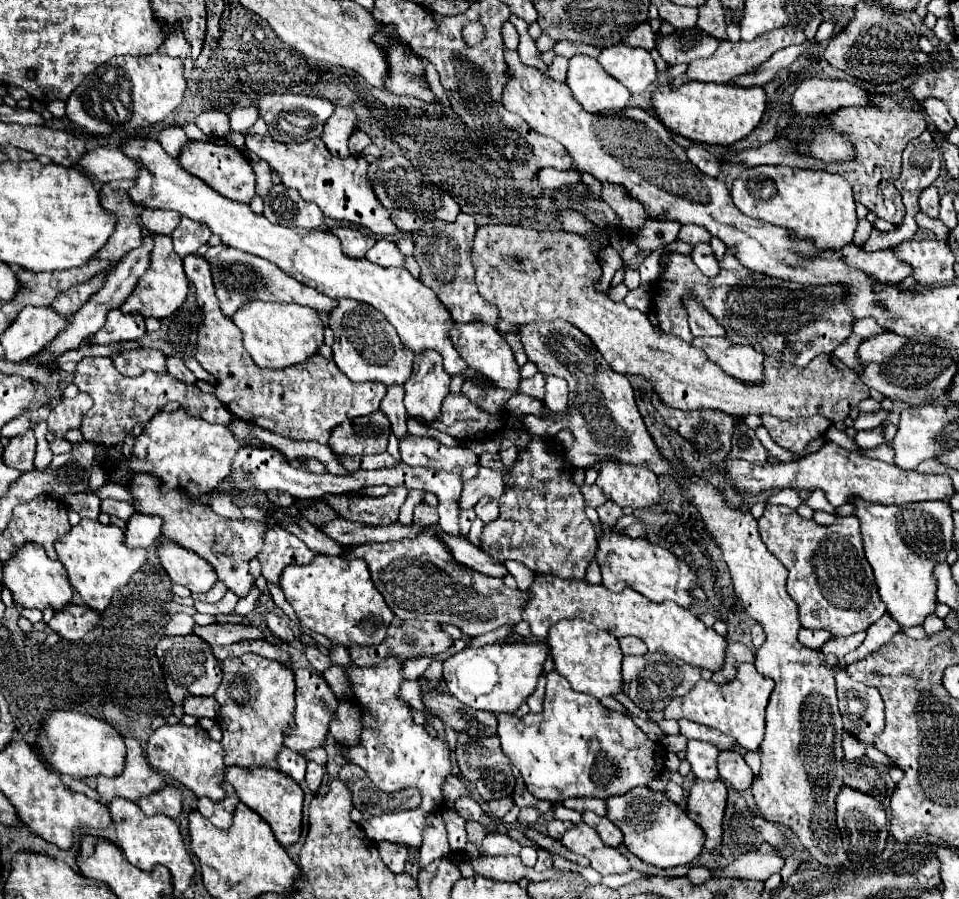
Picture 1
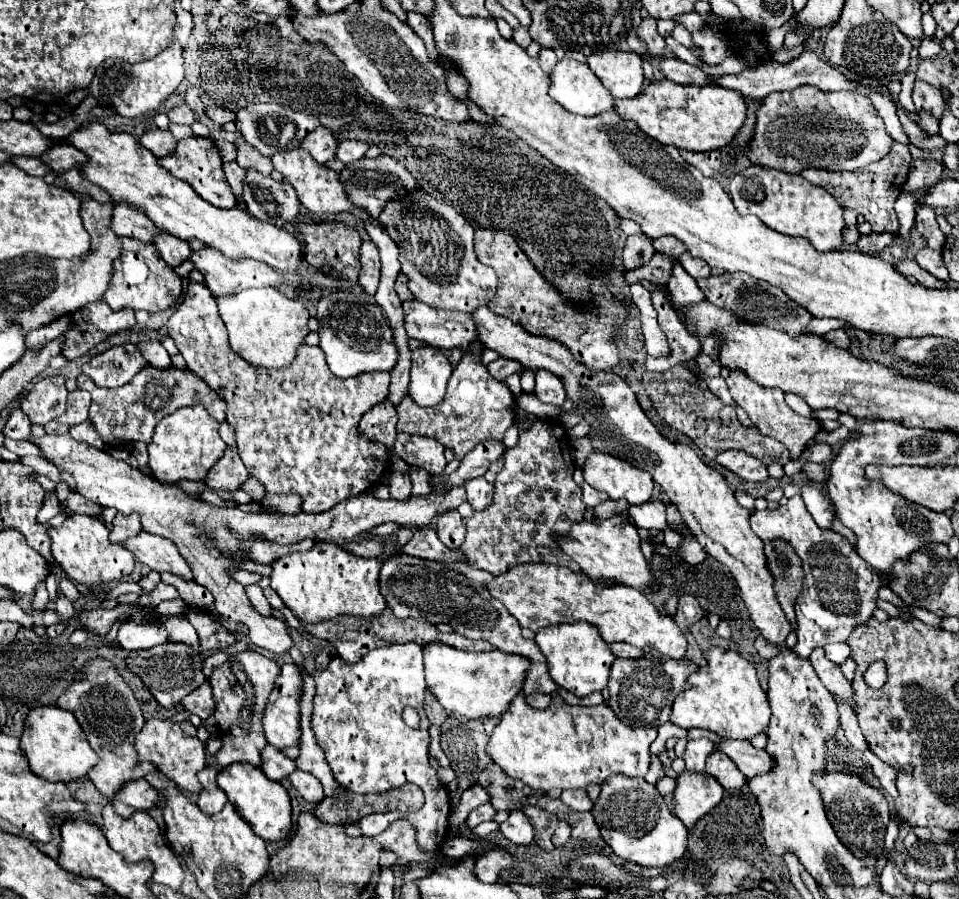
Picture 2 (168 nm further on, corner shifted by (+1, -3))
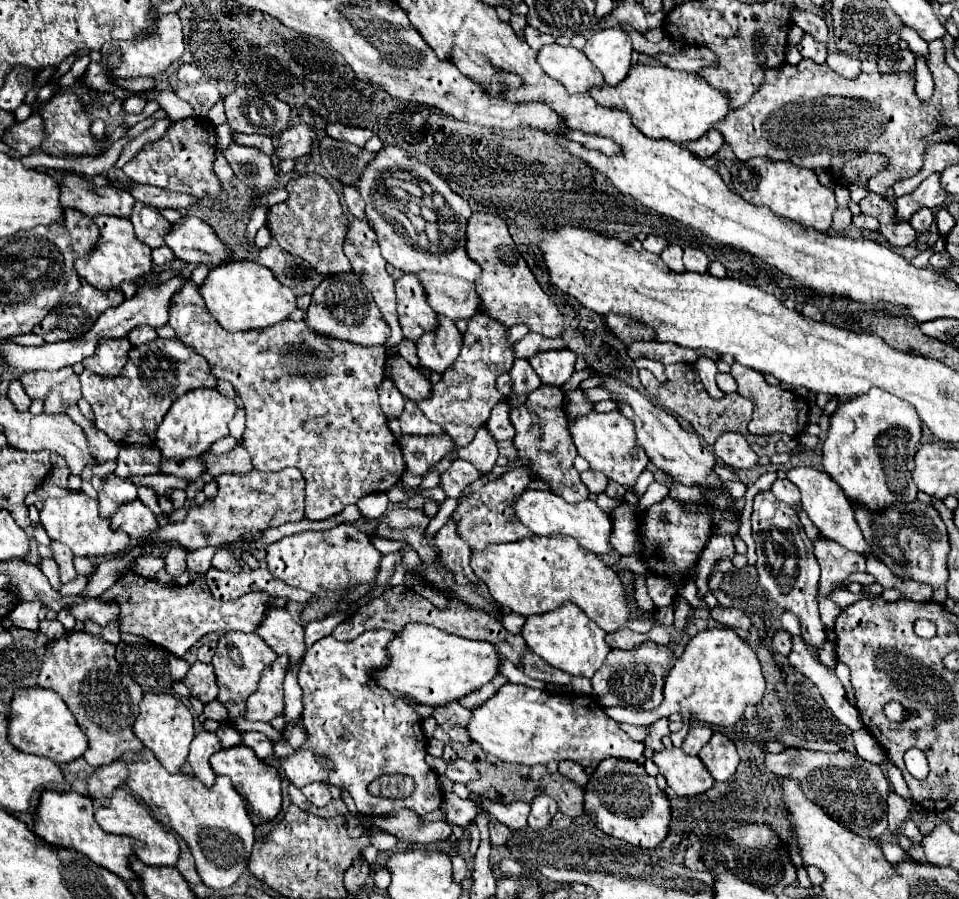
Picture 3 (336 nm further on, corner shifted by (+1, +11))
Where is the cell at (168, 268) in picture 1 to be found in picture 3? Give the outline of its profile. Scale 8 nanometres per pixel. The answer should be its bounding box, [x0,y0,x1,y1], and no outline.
[76,216,152,292]

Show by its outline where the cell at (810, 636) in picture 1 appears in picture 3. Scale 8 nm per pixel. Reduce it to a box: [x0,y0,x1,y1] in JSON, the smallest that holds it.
[780,612,800,636]

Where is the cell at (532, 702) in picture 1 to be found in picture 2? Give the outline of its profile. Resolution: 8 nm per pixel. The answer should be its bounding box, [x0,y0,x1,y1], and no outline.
[380,554,558,694]

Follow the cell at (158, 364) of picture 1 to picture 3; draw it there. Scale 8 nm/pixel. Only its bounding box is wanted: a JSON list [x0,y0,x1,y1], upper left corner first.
[82,338,132,378]

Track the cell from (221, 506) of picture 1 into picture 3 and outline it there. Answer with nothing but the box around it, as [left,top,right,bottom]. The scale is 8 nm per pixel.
[114,444,162,478]

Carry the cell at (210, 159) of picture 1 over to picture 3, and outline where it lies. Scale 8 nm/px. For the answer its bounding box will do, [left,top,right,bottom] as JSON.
[122,116,224,200]

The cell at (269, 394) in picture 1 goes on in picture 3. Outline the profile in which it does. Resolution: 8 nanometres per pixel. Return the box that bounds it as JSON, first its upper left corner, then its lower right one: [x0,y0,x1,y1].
[170,278,404,520]

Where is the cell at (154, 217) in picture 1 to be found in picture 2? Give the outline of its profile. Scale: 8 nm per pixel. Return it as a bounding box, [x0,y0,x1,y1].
[112,204,160,242]

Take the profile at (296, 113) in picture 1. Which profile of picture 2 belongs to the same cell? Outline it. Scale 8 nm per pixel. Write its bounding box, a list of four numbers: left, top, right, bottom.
[234,104,318,156]

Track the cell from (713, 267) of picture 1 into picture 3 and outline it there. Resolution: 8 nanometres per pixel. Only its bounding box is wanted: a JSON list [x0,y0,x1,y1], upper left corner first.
[684,246,710,272]

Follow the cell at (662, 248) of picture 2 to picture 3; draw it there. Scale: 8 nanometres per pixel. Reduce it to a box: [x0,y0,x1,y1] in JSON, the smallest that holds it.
[642,234,670,254]

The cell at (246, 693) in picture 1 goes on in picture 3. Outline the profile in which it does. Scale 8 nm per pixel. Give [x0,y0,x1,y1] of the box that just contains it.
[212,632,278,718]

